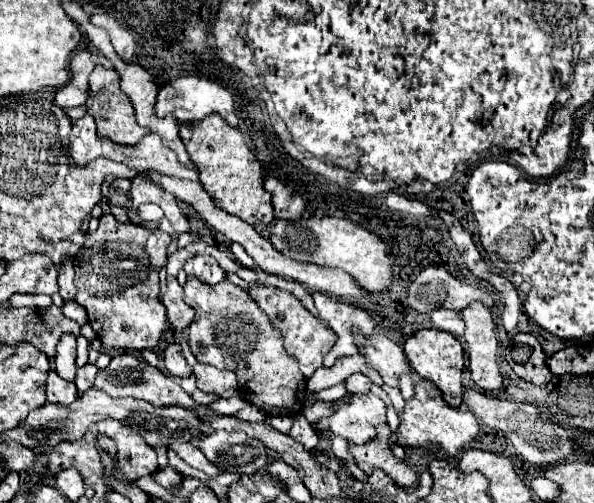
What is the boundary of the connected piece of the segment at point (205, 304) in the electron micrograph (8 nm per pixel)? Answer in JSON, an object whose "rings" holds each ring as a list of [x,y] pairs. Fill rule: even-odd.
{"rings":[[[188,276],[184,300],[196,310],[196,316],[188,326],[188,338],[198,362],[206,362],[216,368],[232,368],[238,376],[238,390],[244,400],[270,416],[294,414],[304,408],[306,400],[300,400],[300,396],[306,390],[306,380],[300,366],[292,356],[288,356],[282,346],[282,336],[272,328],[246,290],[234,286],[230,280],[210,286]]]}

